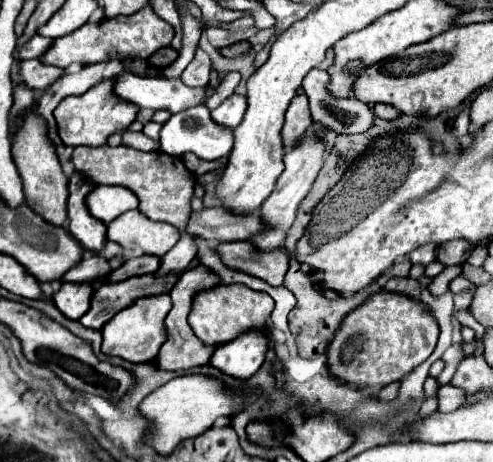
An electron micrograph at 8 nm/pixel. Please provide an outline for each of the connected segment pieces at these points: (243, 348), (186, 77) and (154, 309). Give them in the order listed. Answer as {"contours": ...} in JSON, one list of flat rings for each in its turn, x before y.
{"contours":[[[252,330,252,334,244,334,242,338,236,338,236,342,228,342,228,346,216,348,208,364,226,376,248,380,266,360,266,352,268,338,258,330]],[[196,48,194,60,188,64,188,68,182,72,180,80,190,88,204,88,210,80,210,58,202,48]],[[160,294,160,296,148,296,148,298,138,298,124,310,120,310,112,320,106,322,106,328,102,328,102,352,106,356,120,356,126,358,128,362,140,364,140,362,152,362,156,358,156,352,160,350,162,342,166,340,166,330,164,330,164,318,170,312,170,296]]]}

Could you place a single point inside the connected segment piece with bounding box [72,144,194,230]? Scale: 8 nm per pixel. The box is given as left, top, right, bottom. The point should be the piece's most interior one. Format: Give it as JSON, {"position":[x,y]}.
{"position":[164,186]}

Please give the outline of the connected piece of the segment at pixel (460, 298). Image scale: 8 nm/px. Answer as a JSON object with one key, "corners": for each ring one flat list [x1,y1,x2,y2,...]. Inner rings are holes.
{"corners":[[467,290,466,292,462,292,454,296,454,306,455,306,455,310,453,314,454,316,456,316,456,314,460,310,469,308,472,302,474,292,475,290]]}

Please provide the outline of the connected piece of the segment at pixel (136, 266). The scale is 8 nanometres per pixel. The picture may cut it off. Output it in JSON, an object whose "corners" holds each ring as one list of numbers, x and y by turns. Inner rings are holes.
{"corners":[[138,256,138,258,128,258,122,266,114,268,108,278,104,282,108,284,116,284,116,282,124,282,132,276,144,276,144,274,154,274,156,268,160,266,160,258,156,256]]}

